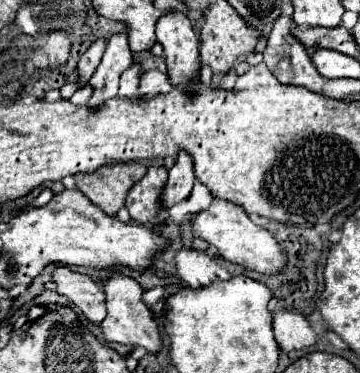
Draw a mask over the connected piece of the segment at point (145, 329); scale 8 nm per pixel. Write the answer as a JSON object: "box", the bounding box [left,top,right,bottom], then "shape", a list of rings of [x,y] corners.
{"box":[100,274,162,354],"shape":[[[114,274],[110,280],[104,282],[104,292],[106,292],[106,308],[108,308],[108,316],[106,320],[100,324],[102,332],[104,332],[104,340],[108,342],[118,342],[118,344],[130,344],[130,346],[142,346],[146,352],[150,354],[158,354],[162,350],[162,336],[160,330],[154,322],[152,312],[148,310],[148,306],[142,302],[142,288],[134,278],[122,276],[122,274]]]}

